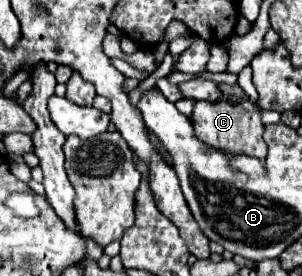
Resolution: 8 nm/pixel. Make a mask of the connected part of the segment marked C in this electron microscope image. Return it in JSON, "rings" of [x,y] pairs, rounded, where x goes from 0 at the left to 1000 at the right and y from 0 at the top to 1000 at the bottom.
{"rings":[[[728,304],[728,319],[735,319],[735,355],[722,370],[662,362],[642,384],[636,420],[649,428],[649,442],[642,442],[649,500],[669,507],[689,529],[709,529],[715,543],[742,543],[742,551],[762,551],[775,565],[781,558],[815,558],[815,565],[841,565],[854,580],[874,580],[887,536],[868,507],[874,449],[861,435],[861,406],[815,355],[815,341],[801,333],[801,319],[788,304],[781,312]]]}

